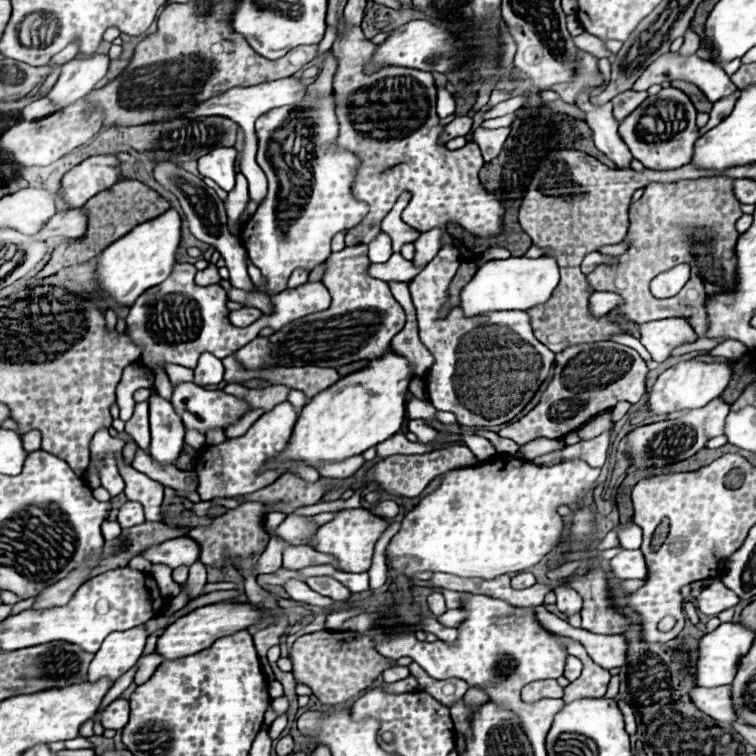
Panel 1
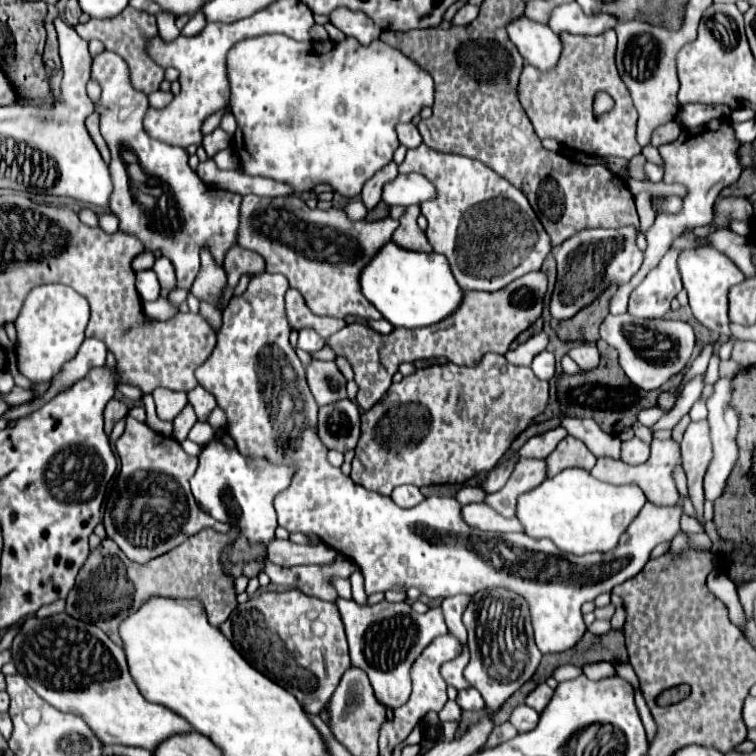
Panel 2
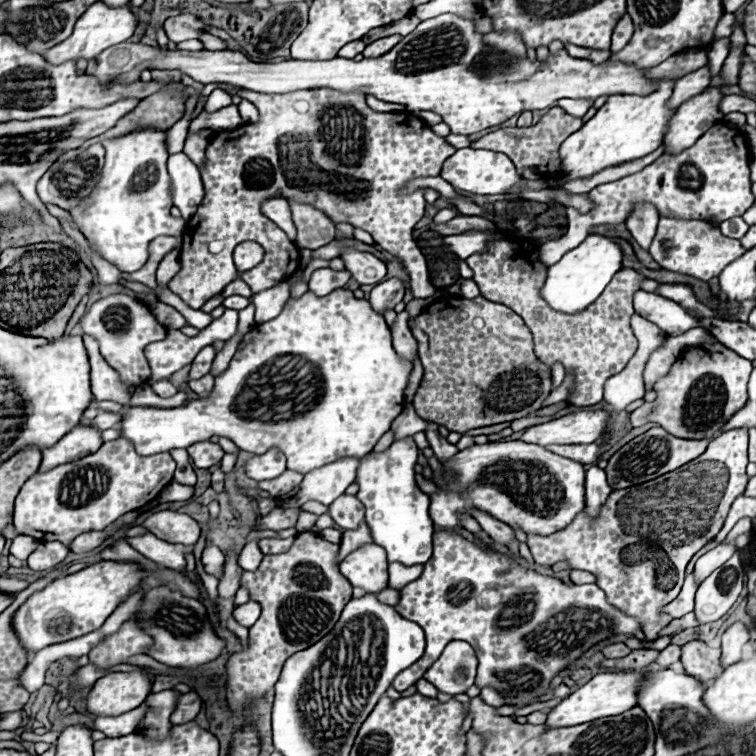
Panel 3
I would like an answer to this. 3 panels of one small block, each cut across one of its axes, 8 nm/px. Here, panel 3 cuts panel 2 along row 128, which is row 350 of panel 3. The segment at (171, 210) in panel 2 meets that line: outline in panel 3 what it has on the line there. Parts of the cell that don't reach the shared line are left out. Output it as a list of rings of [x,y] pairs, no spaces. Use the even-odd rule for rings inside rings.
[[[112,294],[94,302],[80,324],[84,328],[84,334],[90,334],[100,342],[102,356],[120,374],[120,380],[124,384],[136,388],[150,378],[150,366],[144,356],[144,348],[152,342],[164,340],[166,328],[156,320],[148,306],[126,294]]]

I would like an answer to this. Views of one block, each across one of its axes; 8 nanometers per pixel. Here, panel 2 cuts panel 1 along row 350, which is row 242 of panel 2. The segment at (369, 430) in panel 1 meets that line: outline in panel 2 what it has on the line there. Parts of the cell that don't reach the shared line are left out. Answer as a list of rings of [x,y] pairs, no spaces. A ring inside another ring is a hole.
[[[394,242],[384,244],[378,254],[360,272],[362,294],[382,312],[392,326],[420,328],[436,324],[450,316],[462,302],[464,292],[458,288],[448,260],[436,252],[414,252]]]

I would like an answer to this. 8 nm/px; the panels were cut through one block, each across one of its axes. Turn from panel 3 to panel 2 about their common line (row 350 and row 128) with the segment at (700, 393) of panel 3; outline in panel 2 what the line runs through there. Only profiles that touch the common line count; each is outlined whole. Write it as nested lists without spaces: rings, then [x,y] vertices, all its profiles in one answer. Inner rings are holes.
[[[712,120],[696,130],[684,128],[682,134],[664,146],[658,146],[658,152],[664,161],[664,175],[662,182],[684,184],[688,188],[688,196],[683,200],[680,214],[656,216],[654,224],[646,232],[648,248],[644,252],[644,264],[642,268],[632,276],[632,280],[624,286],[620,286],[610,302],[610,314],[624,314],[628,306],[630,292],[644,280],[644,276],[662,260],[662,256],[670,250],[670,244],[674,238],[682,234],[684,228],[692,226],[708,226],[712,222],[712,206],[722,188],[732,186],[742,172],[742,164],[738,158],[740,142],[734,136],[734,128],[730,120]]]

